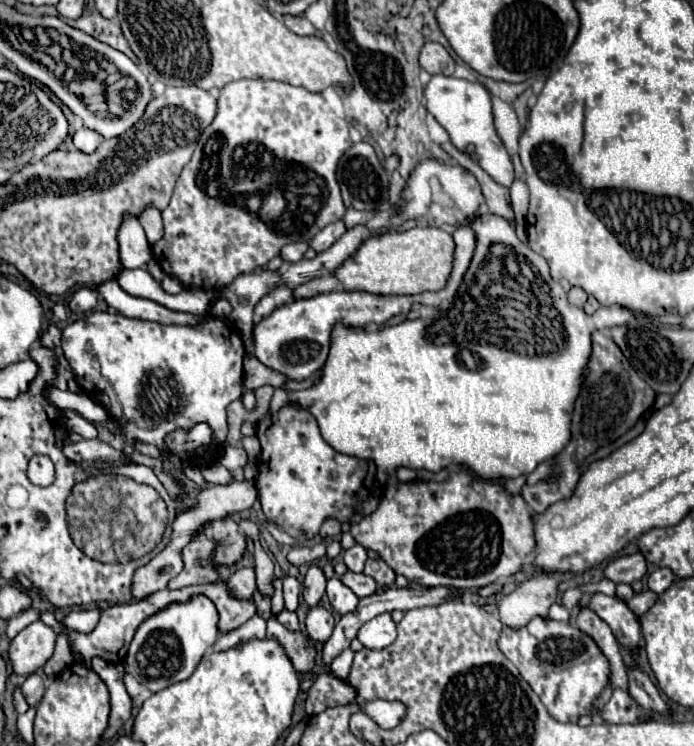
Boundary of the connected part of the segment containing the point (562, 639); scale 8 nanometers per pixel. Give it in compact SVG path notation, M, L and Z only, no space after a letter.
M534 617L520 629L504 627L500 633L500 651L516 665L556 721L576 723L582 715L600 713L594 701L610 685L610 663L596 641L572 623Z

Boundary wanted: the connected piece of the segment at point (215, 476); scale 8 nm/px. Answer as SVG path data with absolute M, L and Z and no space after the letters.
M214 463L212 467L202 467L202 475L206 481L210 481L214 485L224 485L224 483L232 481L232 473L226 467L222 467L220 463Z

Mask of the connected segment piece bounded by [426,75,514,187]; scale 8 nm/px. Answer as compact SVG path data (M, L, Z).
M434 75L430 83L426 85L426 109L432 113L438 123L448 131L452 143L468 153L480 167L500 185L510 187L514 181L514 169L512 169L512 159L502 145L496 129L494 129L494 117L492 117L492 103L488 91L476 83L476 81L466 81L466 79L456 79L456 77L446 77L446 75Z

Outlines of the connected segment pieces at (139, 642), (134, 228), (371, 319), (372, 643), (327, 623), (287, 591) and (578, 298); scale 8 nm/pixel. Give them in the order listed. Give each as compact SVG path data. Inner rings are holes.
M196 595L196 599L190 599L188 603L174 603L172 607L166 607L138 627L124 661L124 671L134 675L136 681L152 693L188 679L206 649L218 639L216 623L218 611L204 595Z
M126 213L118 229L120 243L120 261L126 269L140 269L152 259L152 247L144 235L140 221Z
M470 225L456 227L452 233L456 239L456 263L452 269L452 275L442 291L428 291L420 295L404 295L404 297L394 297L394 295L372 295L366 291L332 291L324 295L316 295L310 299L292 299L280 307L276 307L268 317L260 319L258 325L254 325L254 355L270 369L282 373L290 381L306 381L312 377L316 371L322 369L326 357L328 357L328 347L330 347L330 331L336 321L344 321L354 327L364 327L368 323L384 323L390 317L398 313L408 313L412 305L422 303L422 305L434 305L438 307L442 301L448 301L456 295L476 249L476 233Z
M380 613L368 623L364 623L358 631L358 639L368 649L384 649L396 639L396 623L392 621L390 613Z
M312 607L306 615L306 631L312 641L326 641L334 631L334 617L324 607Z
M284 577L284 603L288 611L296 611L299 606L299 597L302 585L294 577Z
M572 287L568 291L568 301L574 305L574 307L582 307L588 299L588 293L582 289L582 287Z

